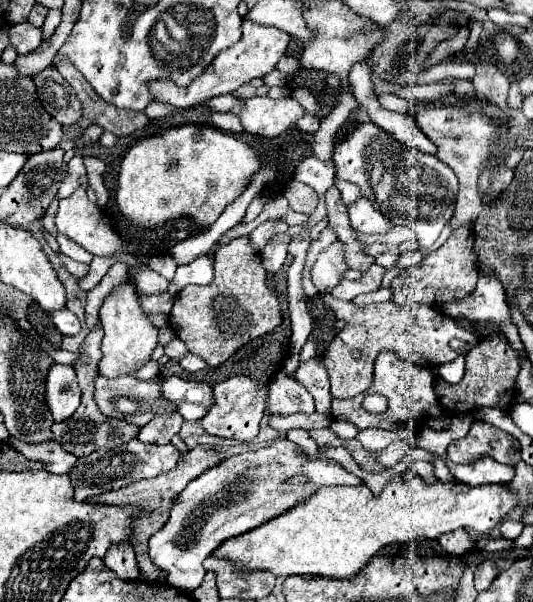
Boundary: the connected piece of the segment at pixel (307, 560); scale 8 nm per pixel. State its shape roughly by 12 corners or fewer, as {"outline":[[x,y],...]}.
{"outline":[[325,486],[213,556],[351,578],[387,544],[487,534],[507,486]]}

